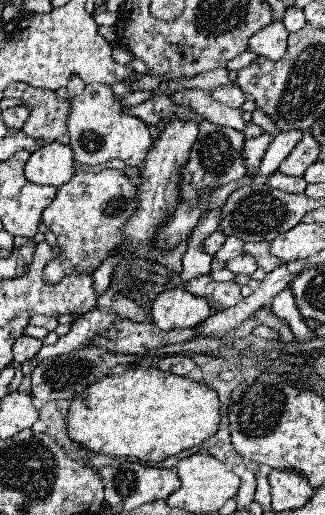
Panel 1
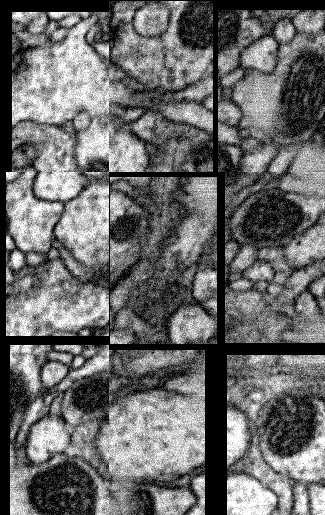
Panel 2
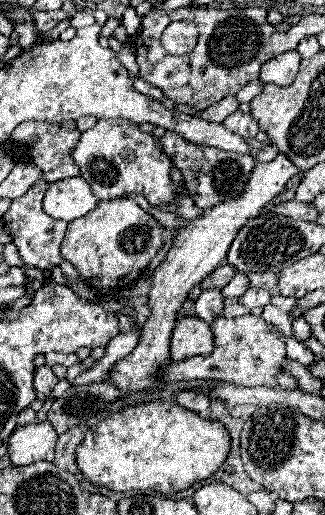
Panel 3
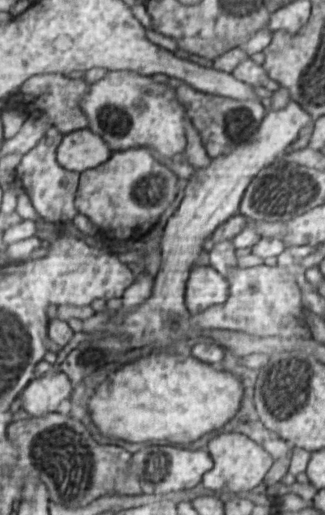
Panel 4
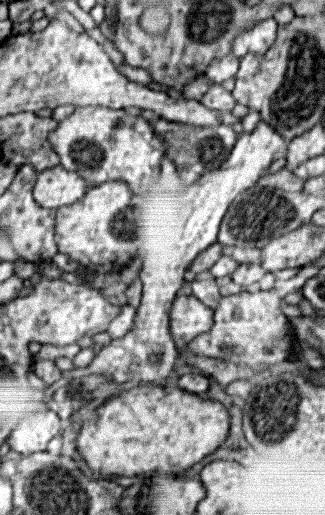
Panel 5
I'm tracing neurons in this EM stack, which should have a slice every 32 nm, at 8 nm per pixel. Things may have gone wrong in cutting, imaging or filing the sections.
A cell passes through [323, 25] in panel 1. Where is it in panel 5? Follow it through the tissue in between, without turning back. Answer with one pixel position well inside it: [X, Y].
[314, 6]

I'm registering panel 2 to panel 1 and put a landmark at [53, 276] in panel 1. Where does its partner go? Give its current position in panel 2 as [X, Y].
[70, 291]

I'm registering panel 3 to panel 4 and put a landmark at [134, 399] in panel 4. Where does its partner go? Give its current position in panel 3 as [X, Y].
[119, 448]

